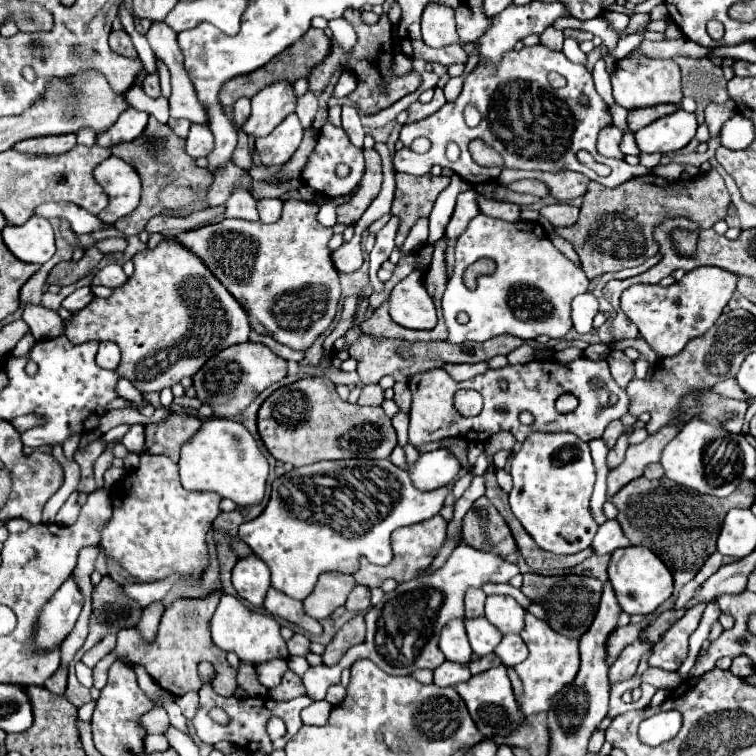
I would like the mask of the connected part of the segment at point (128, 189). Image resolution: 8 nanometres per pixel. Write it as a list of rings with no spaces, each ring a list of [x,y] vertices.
[[[109,156],[93,170],[95,180],[109,196],[109,206],[99,212],[103,222],[117,222],[139,206],[141,200],[141,180],[139,174],[125,160]]]

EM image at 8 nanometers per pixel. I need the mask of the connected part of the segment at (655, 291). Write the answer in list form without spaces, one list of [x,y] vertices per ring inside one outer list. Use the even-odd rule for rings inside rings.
[[[701,266],[687,272],[677,284],[667,288],[645,284],[627,288],[621,294],[621,310],[641,330],[643,339],[660,358],[666,358],[681,352],[689,338],[705,334],[715,324],[729,298],[733,296],[737,280],[737,274],[729,270],[719,270],[717,266]]]

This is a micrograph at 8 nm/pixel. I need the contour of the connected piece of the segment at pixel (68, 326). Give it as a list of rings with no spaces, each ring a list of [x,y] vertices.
[[[163,240],[153,250],[143,250],[133,256],[135,272],[125,282],[113,290],[109,298],[93,298],[83,310],[75,312],[71,320],[65,322],[65,336],[73,344],[81,344],[87,340],[111,340],[121,348],[123,360],[117,368],[119,376],[129,378],[137,390],[161,392],[169,388],[181,378],[192,377],[211,356],[229,348],[233,344],[241,344],[249,340],[249,318],[241,304],[205,270],[205,264],[185,250],[175,240]]]

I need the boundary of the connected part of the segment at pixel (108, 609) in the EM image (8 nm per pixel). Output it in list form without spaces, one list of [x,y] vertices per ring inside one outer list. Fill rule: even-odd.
[[[103,576],[103,580],[93,588],[93,614],[109,628],[123,630],[139,624],[143,608],[139,602],[129,598],[111,576]]]

